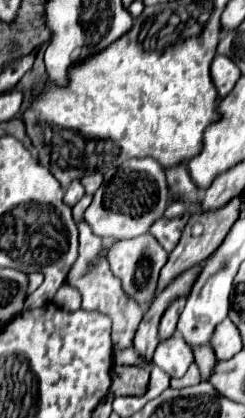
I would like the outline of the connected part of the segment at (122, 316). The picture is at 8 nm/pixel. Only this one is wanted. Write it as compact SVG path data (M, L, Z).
M83 221L83 225L79 225L79 257L77 257L75 265L71 267L71 271L67 275L67 283L71 287L79 289L79 293L83 297L83 303L81 303L83 309L95 309L95 311L101 311L107 317L111 317L111 321L113 321L113 333L111 333L113 345L117 345L117 347L129 347L131 341L133 341L135 329L139 327L145 311L141 309L141 305L135 299L131 299L123 291L121 279L111 273L107 261L101 261L99 263L101 251L103 251L101 237L97 237L91 231L91 227Z

